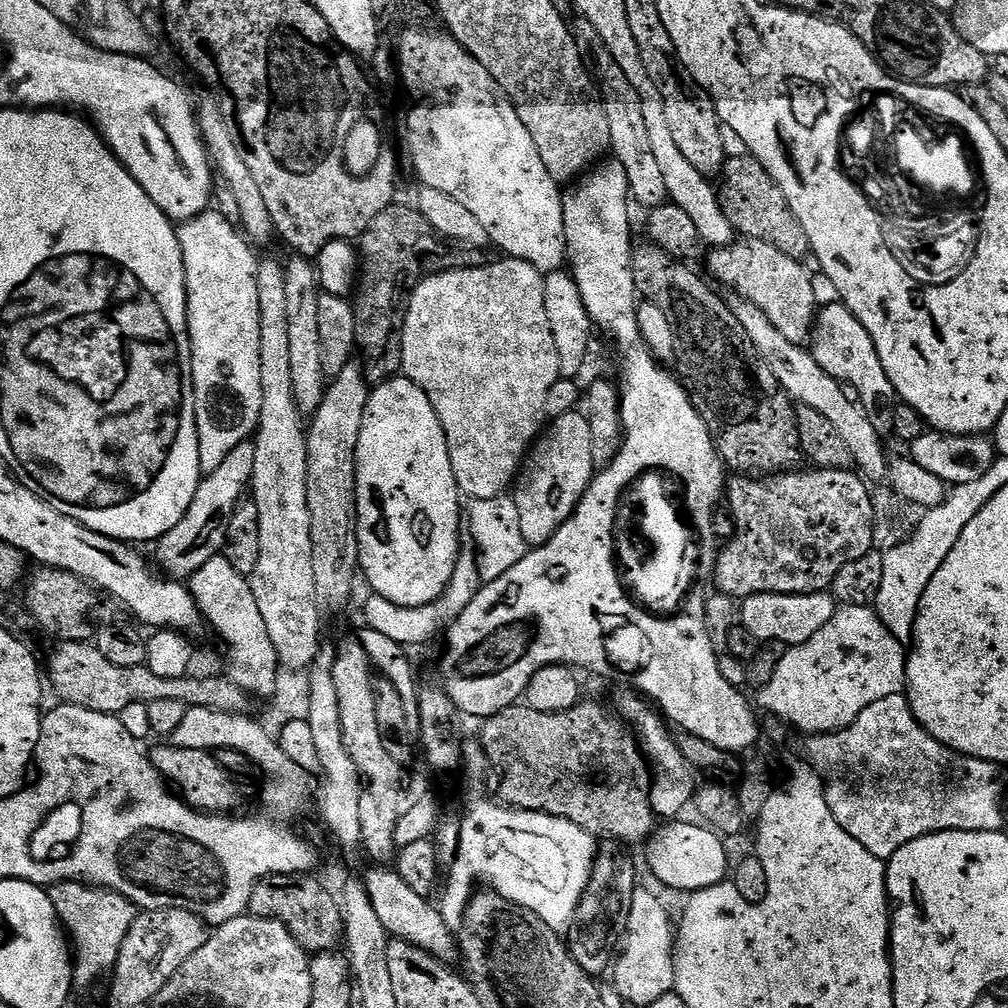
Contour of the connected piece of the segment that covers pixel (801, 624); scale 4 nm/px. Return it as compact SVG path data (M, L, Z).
M828 592L814 594L758 594L749 596L739 605L738 620L754 638L761 642L773 640L787 646L806 643L814 638L818 630L822 630L833 614L838 604Z

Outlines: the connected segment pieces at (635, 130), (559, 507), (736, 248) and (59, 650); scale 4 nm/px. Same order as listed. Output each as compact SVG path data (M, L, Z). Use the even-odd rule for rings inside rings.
M582 18L577 19L577 24L573 23L571 30L574 42L578 46L578 54L588 68L600 104L604 107L606 122L610 122L610 152L626 170L631 199L635 203L637 200L644 210L657 208L659 204L668 200L668 191L650 147L650 138L646 134L646 122L642 119L642 102L638 98L638 90L630 86L630 78L622 74L622 69L619 68L618 62L614 62L610 50L606 50L606 42L602 42L598 30L594 30L590 22Z
M573 410L557 416L541 431L514 481L522 538L526 538L529 546L547 542L562 522L572 517L597 468L590 450L590 422L583 411Z
M747 238L737 239L724 248L708 252L708 268L728 288L733 288L747 303L758 306L766 318L790 342L803 345L809 339L817 317L816 288L801 261L774 250L766 242Z
M66 641L56 644L52 657L46 664L46 680L52 683L54 691L65 704L82 706L95 712L118 714L131 704L149 704L162 698L174 698L174 702L187 704L189 708L209 708L223 712L247 713L250 697L239 686L221 674L199 680L190 676L180 678L160 678L147 666L143 668L123 668L114 666L99 650L95 643Z

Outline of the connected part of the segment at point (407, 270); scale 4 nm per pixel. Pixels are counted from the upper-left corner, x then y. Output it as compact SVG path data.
M393 202L358 241L358 283L354 289L356 310L356 347L366 361L369 385L391 380L402 368L400 333L404 326L406 297L425 276L449 272L455 268L481 268L492 262L490 252L483 248L467 248L464 244L445 242L426 222L414 206L408 208Z

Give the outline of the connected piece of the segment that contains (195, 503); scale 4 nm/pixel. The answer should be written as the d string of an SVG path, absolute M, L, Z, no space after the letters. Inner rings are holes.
M251 439L243 440L226 458L218 465L218 470L207 473L201 479L198 490L178 526L174 526L164 536L161 536L156 548L155 563L160 563L159 571L167 574L171 579L181 582L187 581L210 558L221 555L226 542L226 530L230 522L230 514L234 514L234 506L238 506L240 500L245 499L246 489L252 483L254 474L254 450L255 443Z

